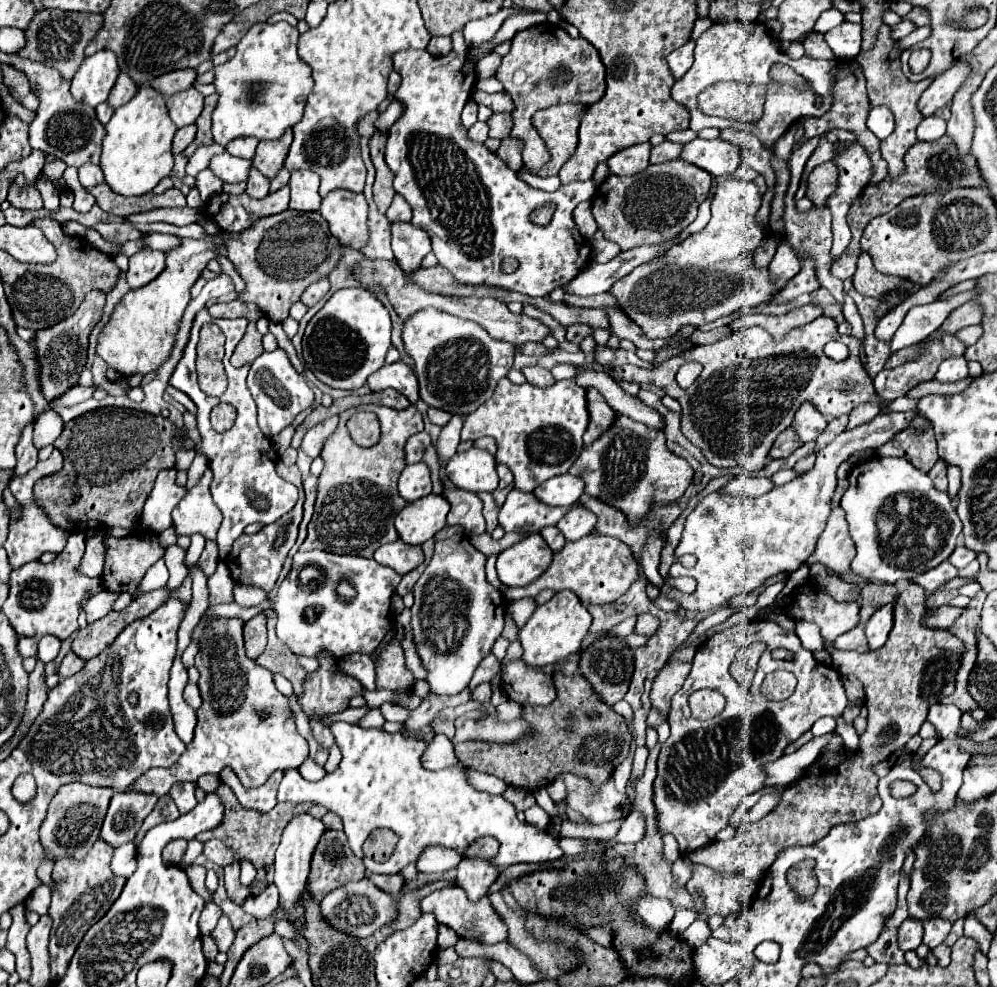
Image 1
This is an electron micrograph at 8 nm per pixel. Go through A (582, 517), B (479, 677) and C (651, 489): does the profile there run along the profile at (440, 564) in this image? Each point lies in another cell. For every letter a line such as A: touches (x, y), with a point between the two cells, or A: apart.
A: apart
B: touches (476, 668)
C: apart

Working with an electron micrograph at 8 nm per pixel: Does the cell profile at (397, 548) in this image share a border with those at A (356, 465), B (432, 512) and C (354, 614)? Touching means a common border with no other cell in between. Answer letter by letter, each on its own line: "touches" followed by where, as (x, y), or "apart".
A: touches (383, 544)
B: touches (409, 544)
C: touches (386, 566)

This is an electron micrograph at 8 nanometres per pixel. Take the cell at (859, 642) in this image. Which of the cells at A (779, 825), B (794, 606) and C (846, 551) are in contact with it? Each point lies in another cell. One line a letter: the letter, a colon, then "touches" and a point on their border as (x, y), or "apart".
A: touches (849, 651)
B: touches (845, 631)
C: apart

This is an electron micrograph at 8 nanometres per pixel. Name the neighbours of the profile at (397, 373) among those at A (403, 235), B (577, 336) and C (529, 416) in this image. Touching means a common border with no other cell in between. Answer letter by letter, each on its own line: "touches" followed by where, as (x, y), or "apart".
A: apart
B: apart
C: apart

